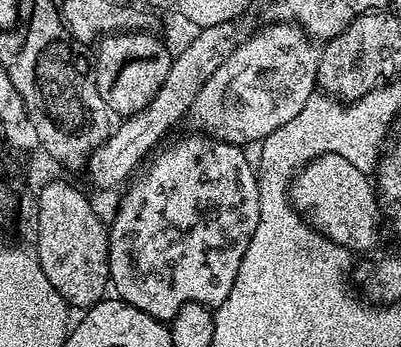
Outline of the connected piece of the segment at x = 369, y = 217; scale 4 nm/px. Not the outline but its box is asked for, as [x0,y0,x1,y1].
[289,154,379,252]

